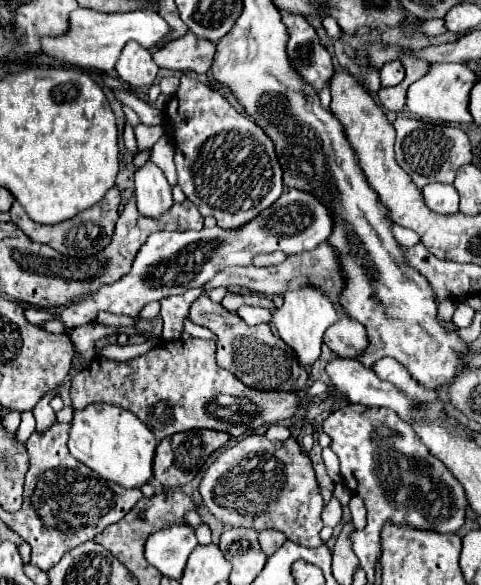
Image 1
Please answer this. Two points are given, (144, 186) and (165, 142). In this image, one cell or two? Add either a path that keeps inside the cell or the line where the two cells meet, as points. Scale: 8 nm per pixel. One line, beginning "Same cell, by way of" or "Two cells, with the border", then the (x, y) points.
Two cells, with the border (149, 159), (152, 160), (152, 162), (155, 165), (158, 165), (158, 168), (161, 168), (161, 171), (165, 174), (166, 180), (169, 181), (170, 184)

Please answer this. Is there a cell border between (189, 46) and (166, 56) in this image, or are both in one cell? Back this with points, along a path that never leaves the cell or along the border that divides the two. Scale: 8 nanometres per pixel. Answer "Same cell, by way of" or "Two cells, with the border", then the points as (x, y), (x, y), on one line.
Same cell, by way of (177, 52)

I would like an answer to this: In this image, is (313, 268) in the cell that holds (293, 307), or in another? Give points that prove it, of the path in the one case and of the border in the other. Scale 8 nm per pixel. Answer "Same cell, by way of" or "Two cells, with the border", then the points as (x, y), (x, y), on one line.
Two cells, with the border (283, 296), (290, 290), (315, 284), (318, 285), (318, 288), (323, 288), (329, 294), (330, 300), (335, 304), (338, 312), (340, 312)

